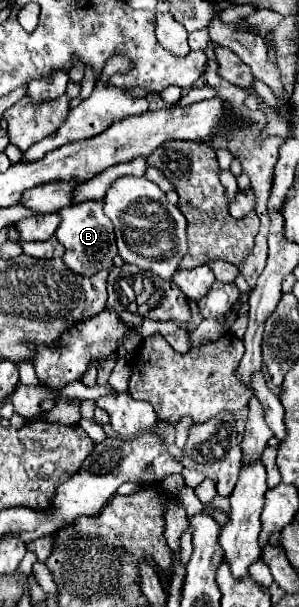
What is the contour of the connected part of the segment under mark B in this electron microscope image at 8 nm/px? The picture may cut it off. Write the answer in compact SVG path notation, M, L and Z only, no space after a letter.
M84 200L80 204L68 206L64 210L58 210L60 214L60 226L56 230L56 238L66 246L64 264L82 276L92 276L104 268L112 266L114 256L118 254L116 240L114 240L114 228L110 218L104 214L104 200Z

